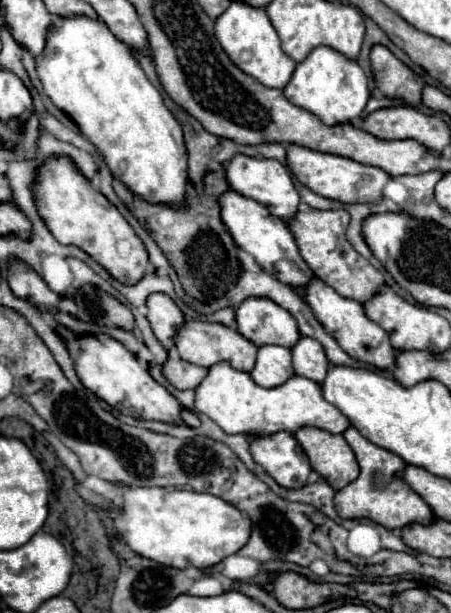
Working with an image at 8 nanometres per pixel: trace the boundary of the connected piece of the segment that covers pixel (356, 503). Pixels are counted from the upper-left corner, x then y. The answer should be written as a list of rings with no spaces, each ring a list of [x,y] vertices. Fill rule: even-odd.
[[[355,428],[345,430],[343,436],[357,456],[361,474],[357,480],[353,480],[349,486],[345,486],[343,490],[339,490],[335,494],[335,508],[341,518],[369,518],[375,524],[381,524],[389,530],[403,528],[413,522],[431,524],[435,520],[435,516],[433,516],[431,508],[425,504],[425,500],[403,480],[403,476],[399,476],[405,472],[407,464],[397,454],[375,446],[373,442],[363,438]]]

